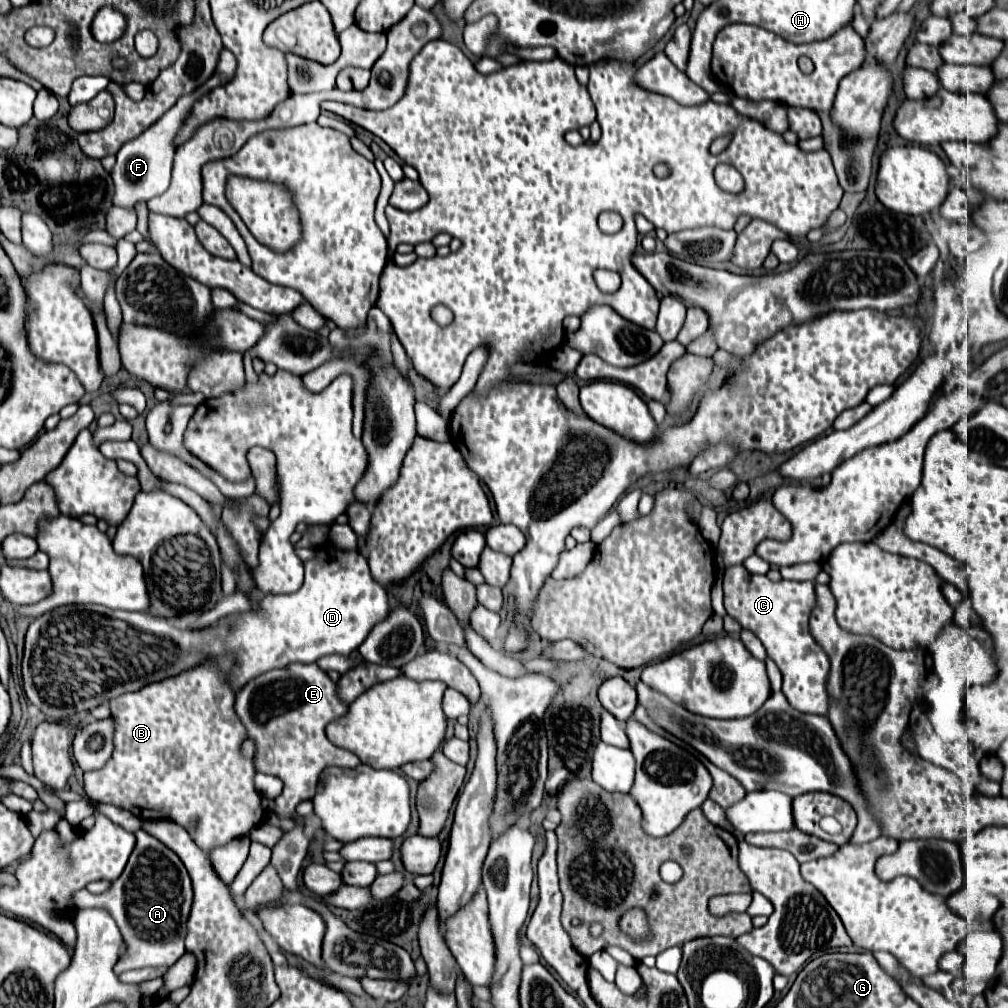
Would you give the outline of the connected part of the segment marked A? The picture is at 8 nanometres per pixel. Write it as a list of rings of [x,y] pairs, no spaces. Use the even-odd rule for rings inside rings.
[[[142,829],[134,835],[136,847],[122,875],[110,883],[110,891],[92,895],[82,889],[74,893],[76,907],[104,907],[116,919],[126,945],[126,955],[122,955],[114,966],[117,975],[142,967],[174,965],[186,953],[186,919],[192,907],[192,883],[180,857]],[[138,935],[146,935],[146,939]]]

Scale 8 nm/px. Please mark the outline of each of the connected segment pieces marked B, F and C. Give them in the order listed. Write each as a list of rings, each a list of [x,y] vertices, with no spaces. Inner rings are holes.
[[[232,655],[208,661],[182,675],[142,687],[136,693],[124,693],[110,701],[114,719],[114,753],[110,761],[96,771],[84,773],[84,793],[92,803],[108,803],[130,811],[140,819],[172,819],[178,825],[198,821],[194,843],[202,851],[216,845],[226,845],[232,839],[244,837],[258,825],[266,811],[260,805],[260,795],[254,789],[252,759],[244,759],[240,745],[246,739],[246,729],[234,713],[234,691],[228,685]]]
[[[222,49],[214,75],[202,87],[194,89],[190,95],[182,95],[178,99],[178,103],[174,103],[174,107],[170,107],[170,111],[166,111],[162,115],[162,119],[158,119],[142,135],[138,135],[136,139],[132,139],[132,141],[128,141],[128,143],[124,143],[120,147],[120,151],[116,153],[116,163],[114,163],[112,171],[110,171],[110,177],[114,181],[114,199],[112,199],[112,205],[134,211],[136,209],[136,203],[150,201],[152,197],[162,195],[168,189],[172,161],[174,161],[174,155],[176,155],[176,149],[174,149],[172,141],[176,137],[178,127],[182,127],[184,119],[188,117],[188,113],[192,109],[192,103],[198,101],[208,91],[212,91],[214,87],[228,83],[234,77],[234,71],[236,71],[236,59],[234,59],[234,55],[228,49]]]
[[[744,565],[728,567],[724,571],[724,607],[744,629],[756,633],[766,653],[782,671],[782,691],[792,707],[804,713],[824,715],[828,711],[826,679],[830,661],[822,647],[808,631],[810,611],[814,609],[814,583],[812,581],[770,581],[766,575],[748,573]]]

